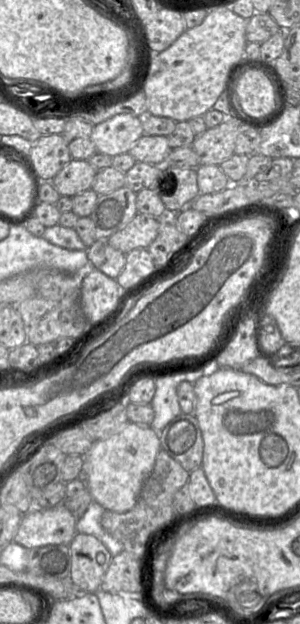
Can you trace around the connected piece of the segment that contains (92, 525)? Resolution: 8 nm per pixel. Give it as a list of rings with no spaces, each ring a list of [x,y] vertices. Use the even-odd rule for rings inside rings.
[[[92,501],[85,513],[78,518],[76,532],[95,536],[107,547],[112,556],[116,556],[124,551],[124,546],[101,525],[101,518],[105,511],[99,503]]]

